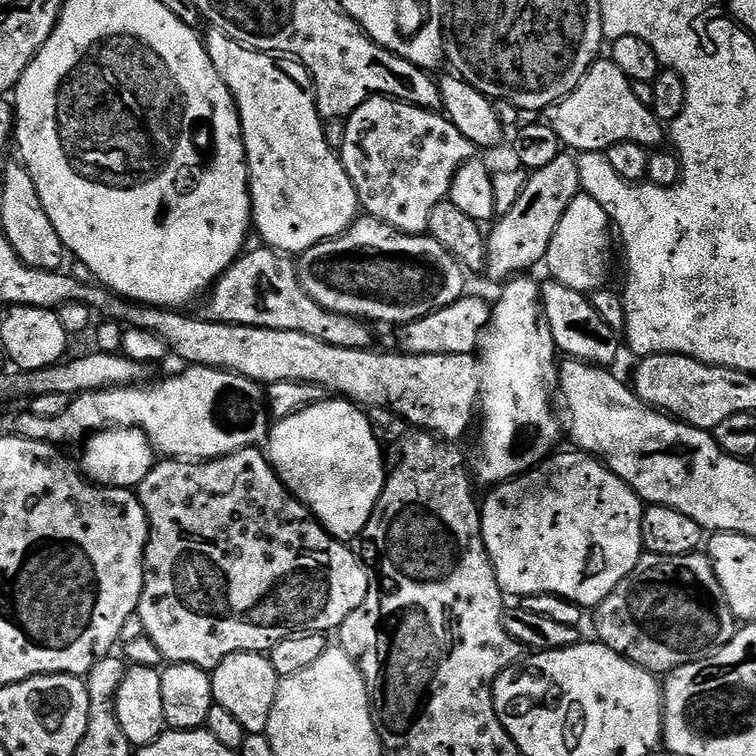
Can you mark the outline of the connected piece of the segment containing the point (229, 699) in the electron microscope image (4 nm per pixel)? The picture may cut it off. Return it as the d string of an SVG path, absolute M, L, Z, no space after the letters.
M235 652L211 669L212 698L215 704L223 706L242 722L245 733L267 733L270 710L274 706L276 691L281 682L277 676L271 659L258 652Z

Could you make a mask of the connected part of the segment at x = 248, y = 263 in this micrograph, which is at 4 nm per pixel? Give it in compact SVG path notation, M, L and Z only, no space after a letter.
M267 246L259 247L253 252L245 251L229 266L227 272L220 275L207 297L209 300L202 312L203 319L219 324L294 330L343 348L368 348L371 345L372 336L368 333L369 325L365 321L357 320L355 316L328 312L318 306L318 302L314 302L314 298L306 294L306 290L296 279L295 263L287 255Z

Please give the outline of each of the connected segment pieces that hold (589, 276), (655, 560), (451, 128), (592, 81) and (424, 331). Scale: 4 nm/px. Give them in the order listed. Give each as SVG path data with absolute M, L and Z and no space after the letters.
M586 195L575 196L574 199L570 202L570 206L566 206L566 214L562 214L562 222L558 222L558 230L554 230L554 238L550 242L548 247L548 254L546 257L546 265L548 264L548 276L551 279L557 280L562 286L570 286L570 290L578 290L585 294L591 294L597 292L599 288L605 287L609 283L608 281L608 267L612 264L612 240L614 244L614 236L608 233L608 228L610 229L610 221L606 210L602 210L602 206L598 206L598 202L594 202L594 198L590 198Z
M703 551L685 556L641 555L634 570L596 605L594 615L599 643L653 674L667 674L726 646L738 630L738 621Z
M369 96L365 104L358 106L358 110L347 117L346 142L342 142L338 155L360 200L360 207L367 215L386 222L386 226L399 232L422 236L428 230L430 210L434 210L438 202L449 199L458 170L477 152L470 138L463 136L447 115L404 104L391 96Z
M598 58L586 70L582 82L574 86L570 94L566 94L557 104L552 104L549 108L543 109L543 123L548 124L554 134L558 134L561 145L573 153L581 152L603 152L607 153L610 146L618 146L618 142L634 142L638 146L649 150L656 150L661 147L660 144L666 140L665 125L656 116L655 111L646 106L642 106L642 101L634 95L634 86L622 70L610 58Z
M465 294L459 300L455 300L450 306L446 306L437 312L431 312L423 316L421 320L412 320L408 324L399 325L396 340L400 343L399 351L409 356L446 356L449 358L460 358L456 356L468 356L481 347L482 337L488 331L490 319L489 301L484 301L480 296Z

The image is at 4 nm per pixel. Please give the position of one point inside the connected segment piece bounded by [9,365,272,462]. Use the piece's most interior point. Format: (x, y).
(204, 413)

